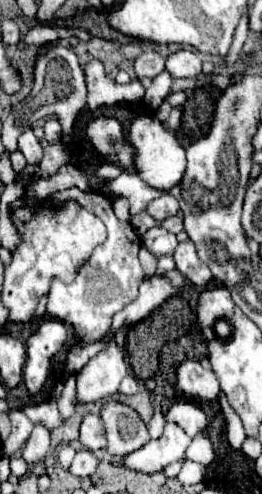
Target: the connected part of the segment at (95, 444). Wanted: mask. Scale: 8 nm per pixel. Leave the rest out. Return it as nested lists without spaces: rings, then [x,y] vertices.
[[[87,414],[87,416],[85,416],[85,420],[81,422],[79,442],[81,442],[87,450],[91,450],[91,452],[105,450],[107,438],[105,438],[105,430],[103,430],[103,424],[101,424],[101,418],[99,418],[99,416],[93,416],[93,414]]]

